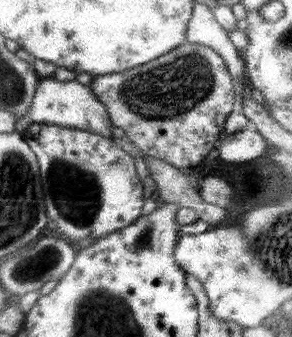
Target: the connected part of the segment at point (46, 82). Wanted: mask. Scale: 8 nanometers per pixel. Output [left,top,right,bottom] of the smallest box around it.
[16,78,112,137]

